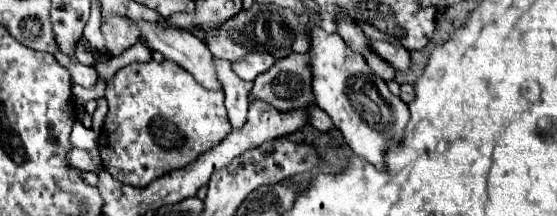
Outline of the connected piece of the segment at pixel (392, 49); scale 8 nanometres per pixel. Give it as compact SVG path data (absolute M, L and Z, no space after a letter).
M370 41L370 49L380 55L384 61L388 61L394 69L406 71L410 67L410 53L408 49L392 43L380 43L380 41Z

